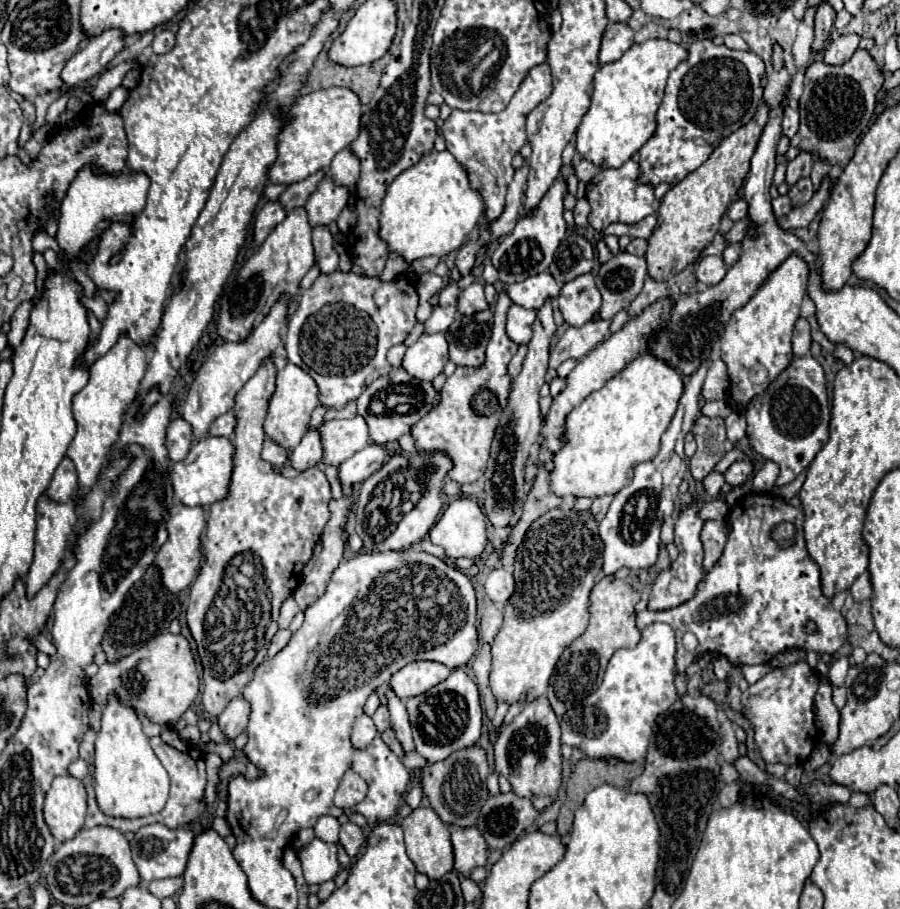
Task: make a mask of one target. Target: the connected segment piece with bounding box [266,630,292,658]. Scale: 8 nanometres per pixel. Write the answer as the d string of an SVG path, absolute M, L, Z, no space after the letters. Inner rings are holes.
M278 630L278 632L276 632L276 636L272 638L272 644L270 644L270 648L268 648L266 658L272 658L276 652L280 652L280 650L288 644L290 636L292 636L292 632L290 632L290 630Z

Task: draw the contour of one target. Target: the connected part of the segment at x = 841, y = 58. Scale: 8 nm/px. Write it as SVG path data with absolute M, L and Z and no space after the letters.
M856 34L838 36L836 40L832 40L826 46L826 50L824 50L824 62L834 64L834 66L840 66L840 64L848 62L852 58L852 54L856 52L858 42L860 42L860 38Z

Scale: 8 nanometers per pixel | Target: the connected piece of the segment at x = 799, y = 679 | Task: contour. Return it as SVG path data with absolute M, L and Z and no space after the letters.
M796 662L770 670L764 678L742 692L742 714L752 722L754 740L766 764L782 762L786 766L794 766L810 756L814 744L808 744L808 740L816 740L818 736L818 730L814 726L816 690L818 678L814 678L806 662Z

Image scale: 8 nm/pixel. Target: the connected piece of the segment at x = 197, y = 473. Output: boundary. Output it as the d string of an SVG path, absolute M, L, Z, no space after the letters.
M208 436L194 442L190 454L184 460L172 462L170 480L174 496L186 506L210 506L216 500L222 500L228 494L228 484L232 476L232 458L234 458L234 446L230 438Z

